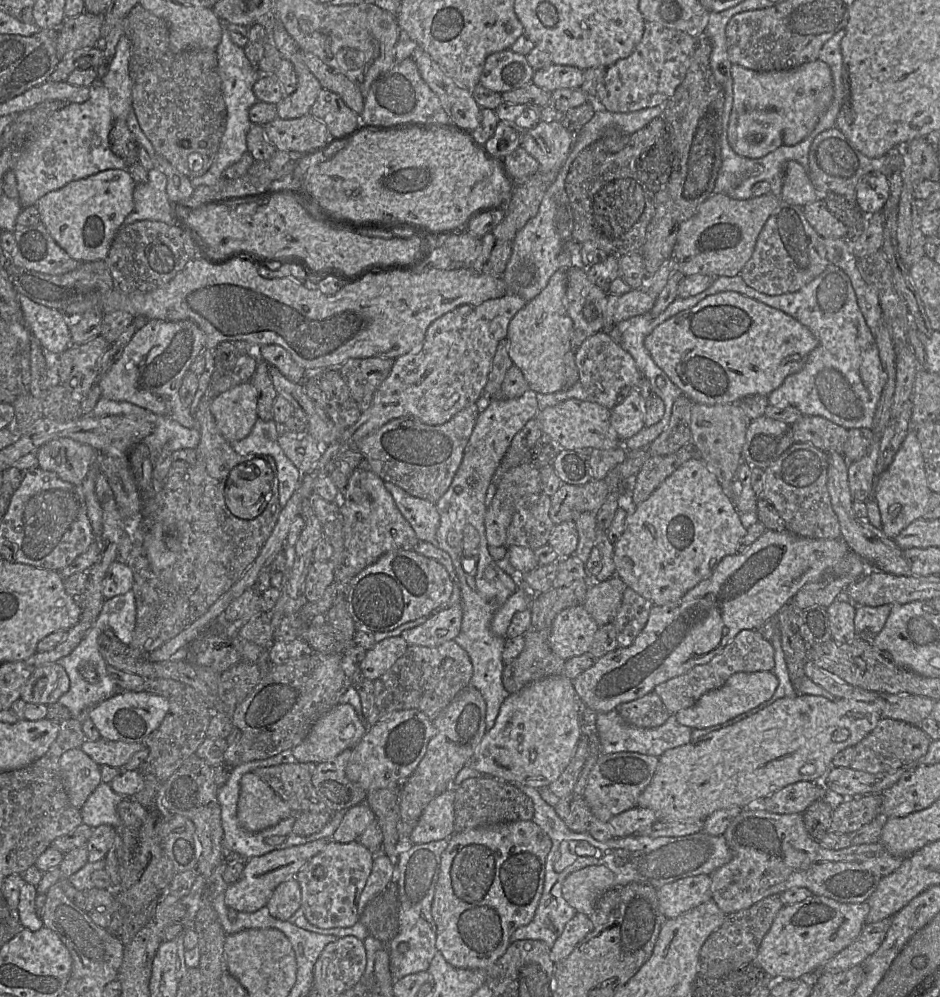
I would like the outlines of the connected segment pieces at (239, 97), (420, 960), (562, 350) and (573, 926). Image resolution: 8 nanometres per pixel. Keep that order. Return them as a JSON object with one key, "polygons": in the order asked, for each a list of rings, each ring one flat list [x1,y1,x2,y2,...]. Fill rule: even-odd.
{"polygons":[[[224,26,221,41,216,48,216,54,217,69,221,79,223,98,227,109,227,123,212,166,204,175,190,179,193,187,215,185,223,178,224,171,229,166,238,162,242,155,248,151,247,134,253,125,248,113,250,108,258,101,254,94,253,87,260,77,260,73,258,69,251,66,245,55,244,48,233,43]],[[448,840,413,844,409,850,398,854,395,858,399,927,395,937,387,944,389,969,393,981,409,974,427,971,437,952,436,925,432,917,431,907,440,872,441,855,447,846],[401,943,408,945,406,953,398,951,398,945]],[[563,267,554,272,547,286,514,315,508,326,509,357,536,393,548,394,564,389,564,356,571,349,573,334,573,321,566,310,566,270]],[[577,912,575,916,566,923,563,932,552,946,552,961,559,963,567,958,576,945,592,930,593,926,589,917]]]}

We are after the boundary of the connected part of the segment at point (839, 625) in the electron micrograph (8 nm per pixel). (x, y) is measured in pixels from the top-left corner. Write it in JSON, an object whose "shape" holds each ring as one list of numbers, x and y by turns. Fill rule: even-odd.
{"shape":[[838,600,827,608,832,640,834,642,845,644,856,637,854,624,856,611,856,606]]}

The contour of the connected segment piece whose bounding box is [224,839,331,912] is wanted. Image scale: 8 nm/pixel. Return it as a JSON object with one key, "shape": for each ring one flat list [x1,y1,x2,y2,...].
{"shape":[[319,839,303,845,271,851,245,861,244,870,238,881,228,885,224,900,228,908,237,912,255,912,266,906,275,888,296,874,316,854,321,852,331,839]]}

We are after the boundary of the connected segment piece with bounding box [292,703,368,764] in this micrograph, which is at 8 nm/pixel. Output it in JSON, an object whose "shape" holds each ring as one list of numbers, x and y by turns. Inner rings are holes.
{"shape":[[346,703,338,704,324,714,311,728,305,739,292,749,297,762,319,764,335,758,346,749,352,749,366,734,368,728,355,709]]}

